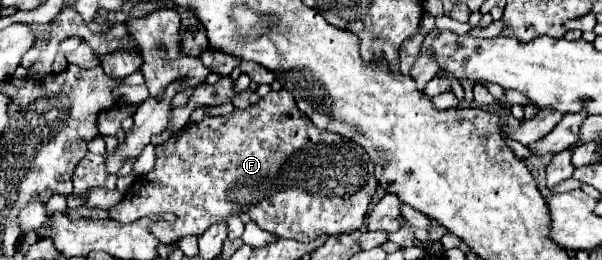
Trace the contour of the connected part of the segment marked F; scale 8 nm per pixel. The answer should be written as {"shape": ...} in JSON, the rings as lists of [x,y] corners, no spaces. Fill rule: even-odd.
{"shape":[[[282,88],[278,92],[272,90],[270,94],[266,94],[264,98],[260,98],[256,104],[252,104],[248,110],[232,110],[232,114],[228,114],[228,118],[222,118],[222,116],[216,116],[216,118],[204,116],[202,122],[188,124],[188,130],[180,138],[176,138],[176,140],[170,138],[168,142],[156,146],[156,166],[154,166],[154,170],[148,172],[146,176],[138,176],[136,178],[136,182],[132,184],[132,188],[126,192],[124,200],[110,210],[110,218],[118,220],[118,222],[134,222],[134,220],[138,220],[142,216],[172,212],[172,214],[178,216],[172,228],[152,226],[154,236],[162,244],[172,244],[178,238],[188,236],[188,234],[200,236],[208,226],[212,226],[212,224],[216,224],[220,220],[226,220],[228,216],[246,212],[266,232],[272,232],[272,234],[276,234],[280,238],[292,238],[292,240],[298,240],[298,242],[310,242],[310,240],[314,240],[320,234],[350,234],[350,232],[358,230],[364,224],[364,218],[366,218],[368,206],[372,202],[372,196],[376,194],[376,188],[378,188],[378,182],[376,182],[376,176],[374,176],[374,166],[372,166],[372,160],[368,158],[366,150],[360,144],[356,144],[356,142],[348,142],[340,134],[334,134],[334,132],[328,132],[328,130],[318,130],[312,124],[312,120],[298,110],[296,100],[292,98],[292,94],[288,94],[288,90]]]}

